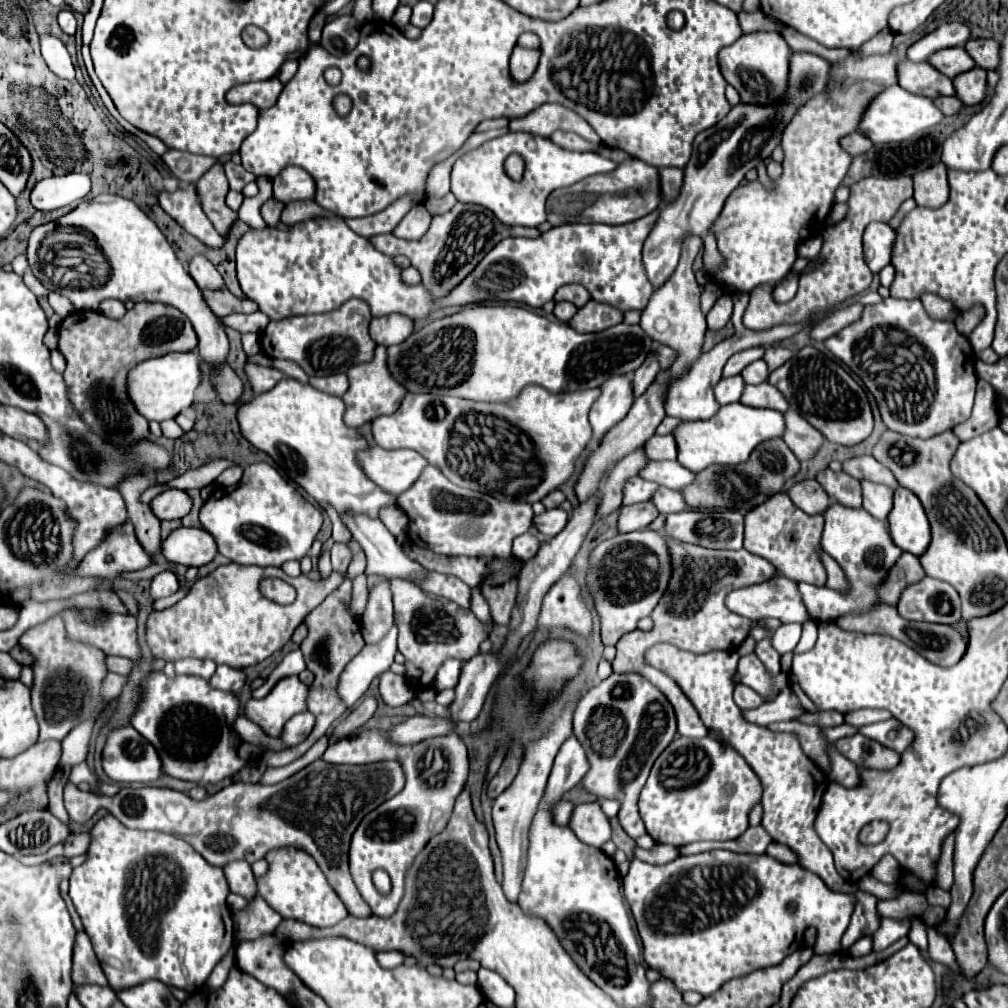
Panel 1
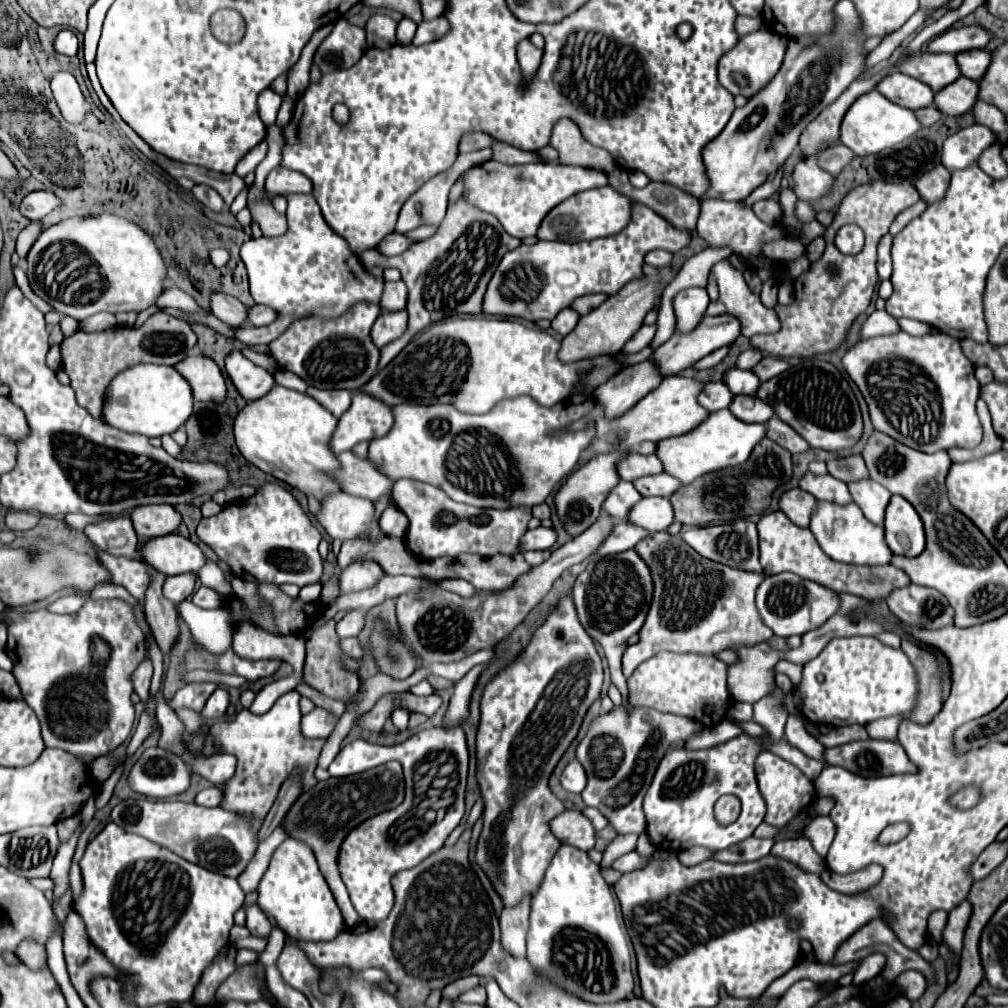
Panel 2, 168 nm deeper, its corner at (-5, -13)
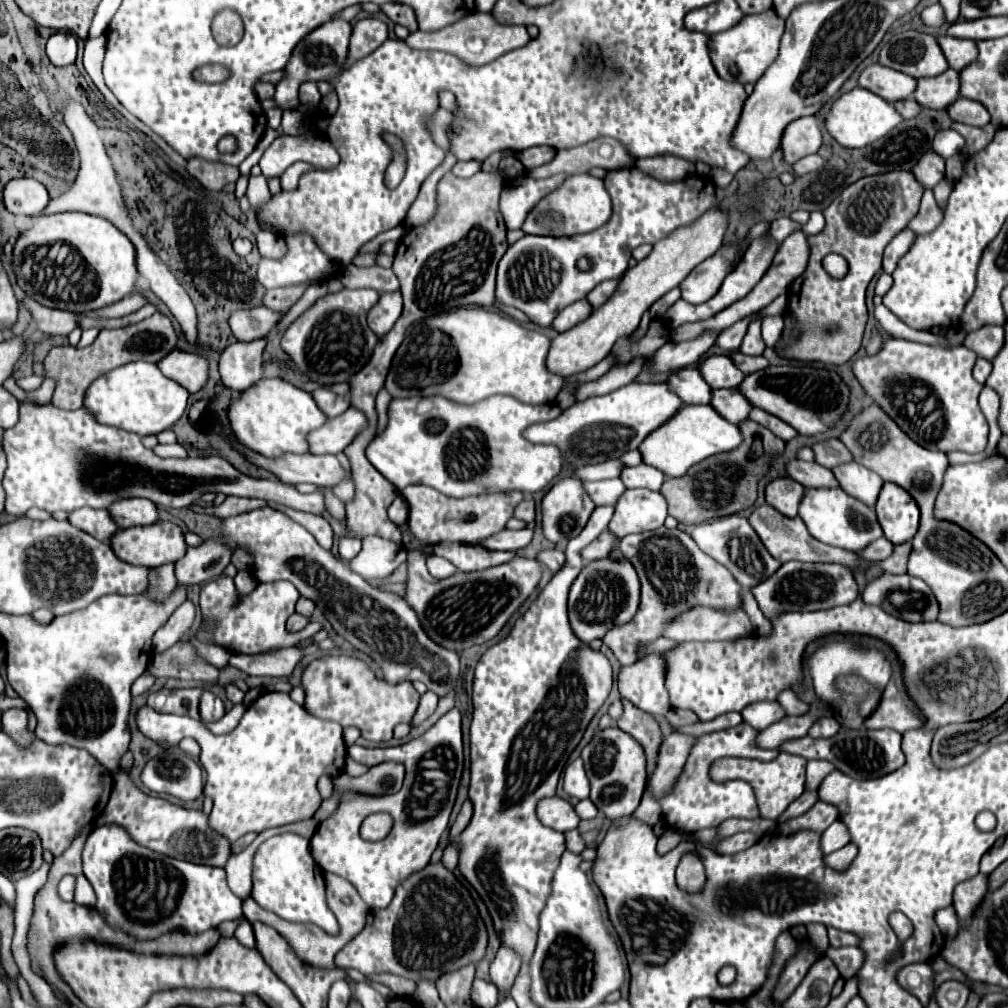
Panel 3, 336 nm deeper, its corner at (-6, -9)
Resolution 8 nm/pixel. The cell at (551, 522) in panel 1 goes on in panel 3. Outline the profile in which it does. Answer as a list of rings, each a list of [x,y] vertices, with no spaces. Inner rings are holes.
[[[524,528],[524,530],[502,530],[494,536],[490,536],[482,546],[490,548],[490,550],[520,550],[526,548],[532,542],[534,530],[532,528]]]

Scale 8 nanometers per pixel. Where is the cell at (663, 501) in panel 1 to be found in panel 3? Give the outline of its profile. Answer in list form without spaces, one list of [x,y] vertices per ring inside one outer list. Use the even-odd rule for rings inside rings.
[[[626,490],[616,502],[616,512],[608,524],[616,536],[648,532],[664,526],[666,500],[652,490]]]

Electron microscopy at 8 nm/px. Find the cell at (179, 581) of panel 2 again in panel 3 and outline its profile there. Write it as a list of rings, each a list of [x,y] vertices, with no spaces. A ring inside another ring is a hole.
[[[204,540],[196,548],[188,548],[186,556],[176,564],[176,582],[180,586],[194,586],[222,576],[230,564],[232,548],[224,542]]]

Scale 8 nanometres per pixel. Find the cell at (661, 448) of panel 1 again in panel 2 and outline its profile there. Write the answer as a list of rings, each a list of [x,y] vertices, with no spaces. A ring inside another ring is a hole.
[[[631,452],[617,462],[617,474],[621,480],[635,480],[635,478],[641,478],[647,474],[659,474],[659,472],[663,472],[663,466],[655,454],[641,456],[637,452]]]

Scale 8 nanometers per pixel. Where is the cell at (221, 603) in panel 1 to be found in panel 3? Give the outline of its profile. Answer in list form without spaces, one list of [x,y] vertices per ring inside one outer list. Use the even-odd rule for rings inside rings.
[[[368,536],[362,540],[360,554],[352,558],[348,566],[364,580],[382,580],[388,578],[404,560],[406,560],[404,546],[378,536]]]

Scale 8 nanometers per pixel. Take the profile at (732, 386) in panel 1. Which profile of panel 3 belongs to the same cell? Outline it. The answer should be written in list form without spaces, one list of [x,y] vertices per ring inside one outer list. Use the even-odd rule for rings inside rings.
[[[684,368],[668,376],[670,388],[686,402],[686,404],[710,404],[712,402],[712,388],[700,376],[696,368]]]

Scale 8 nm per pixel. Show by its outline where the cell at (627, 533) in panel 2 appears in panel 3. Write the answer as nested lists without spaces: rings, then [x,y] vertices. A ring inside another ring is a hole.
[[[606,530],[604,534],[600,534],[592,544],[588,544],[588,548],[584,548],[584,560],[586,562],[592,562],[592,560],[600,560],[600,558],[606,558],[608,554],[612,554],[612,548],[618,546],[620,538],[614,536],[614,532]]]

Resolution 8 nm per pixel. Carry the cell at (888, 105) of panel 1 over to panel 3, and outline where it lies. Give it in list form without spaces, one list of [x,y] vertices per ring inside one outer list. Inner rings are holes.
[[[854,88],[854,90],[842,94],[832,104],[832,108],[826,116],[826,130],[836,138],[838,144],[842,144],[846,148],[864,148],[864,146],[872,144],[874,140],[884,138],[900,122],[904,122],[904,118],[900,116],[900,112],[896,112],[894,104],[886,102],[884,98],[876,96],[874,92],[870,92],[866,88]]]

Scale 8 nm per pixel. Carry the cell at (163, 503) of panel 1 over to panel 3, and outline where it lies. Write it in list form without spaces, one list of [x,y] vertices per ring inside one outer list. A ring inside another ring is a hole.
[[[140,498],[118,500],[108,508],[108,512],[120,528],[148,526],[158,522],[158,508],[150,500],[140,500]]]

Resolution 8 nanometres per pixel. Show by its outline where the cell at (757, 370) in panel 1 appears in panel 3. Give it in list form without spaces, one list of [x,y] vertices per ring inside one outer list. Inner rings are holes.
[[[728,354],[710,356],[700,364],[698,370],[712,388],[738,388],[746,378],[746,374],[736,368],[736,364]]]

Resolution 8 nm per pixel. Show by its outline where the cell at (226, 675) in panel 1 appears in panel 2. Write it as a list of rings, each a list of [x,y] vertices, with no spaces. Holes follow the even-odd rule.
[[[217,688],[209,696],[205,708],[201,710],[201,718],[205,718],[205,720],[217,720],[217,718],[221,718],[225,714],[225,710],[227,710],[227,704],[229,704],[229,692],[225,688]]]

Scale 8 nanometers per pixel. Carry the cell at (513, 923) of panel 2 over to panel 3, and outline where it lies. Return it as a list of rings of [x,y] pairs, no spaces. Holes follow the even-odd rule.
[[[500,946],[490,966],[492,984],[496,984],[500,990],[508,988],[514,982],[514,978],[518,976],[518,972],[520,972],[520,954],[512,952],[512,948],[508,946]]]

